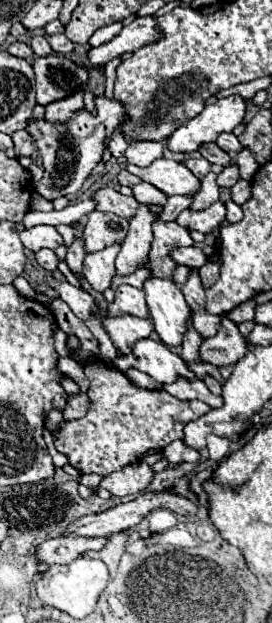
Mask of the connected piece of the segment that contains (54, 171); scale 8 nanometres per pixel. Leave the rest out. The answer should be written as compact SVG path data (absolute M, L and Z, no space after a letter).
M101 95L95 97L95 103L97 103L97 117L93 117L89 111L83 109L75 113L67 125L53 125L43 119L43 121L31 121L25 127L33 135L45 165L45 175L35 185L35 189L49 201L73 195L81 189L83 181L101 161L103 139L111 137L113 129L121 129L121 125L125 123L125 107L117 99L107 99L105 95Z

